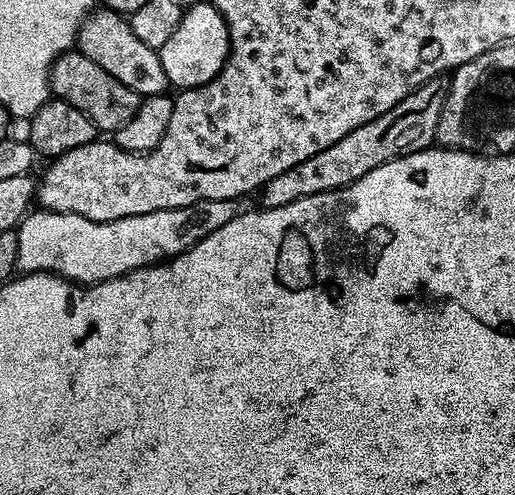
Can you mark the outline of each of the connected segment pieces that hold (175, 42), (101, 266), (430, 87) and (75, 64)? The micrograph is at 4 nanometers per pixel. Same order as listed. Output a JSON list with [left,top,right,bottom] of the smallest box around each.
[[158,2,228,89],[16,200,241,286],[259,74,450,209],[48,50,142,134]]

